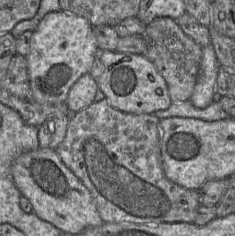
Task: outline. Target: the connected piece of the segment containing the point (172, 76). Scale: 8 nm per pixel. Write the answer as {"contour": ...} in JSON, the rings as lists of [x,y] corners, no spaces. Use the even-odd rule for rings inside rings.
{"contour":[[[158,17],[149,23],[141,35],[144,40],[143,54],[164,77],[173,103],[183,103],[190,99],[200,69],[203,47],[184,33],[175,19]]]}

